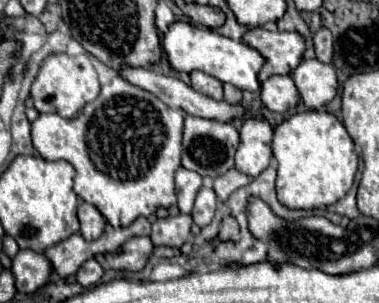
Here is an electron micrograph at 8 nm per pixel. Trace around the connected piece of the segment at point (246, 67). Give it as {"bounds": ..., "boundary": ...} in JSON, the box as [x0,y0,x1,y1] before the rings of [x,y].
{"bounds":[161,21,263,91],"boundary":[[[175,21],[163,33],[161,47],[167,55],[169,65],[179,73],[203,71],[203,73],[219,79],[221,83],[231,83],[239,89],[247,89],[247,91],[257,91],[259,89],[257,73],[263,65],[263,57],[255,49],[251,49],[249,45],[245,45],[241,41],[227,39],[213,29],[195,27],[195,25],[185,23],[185,21]]]}

